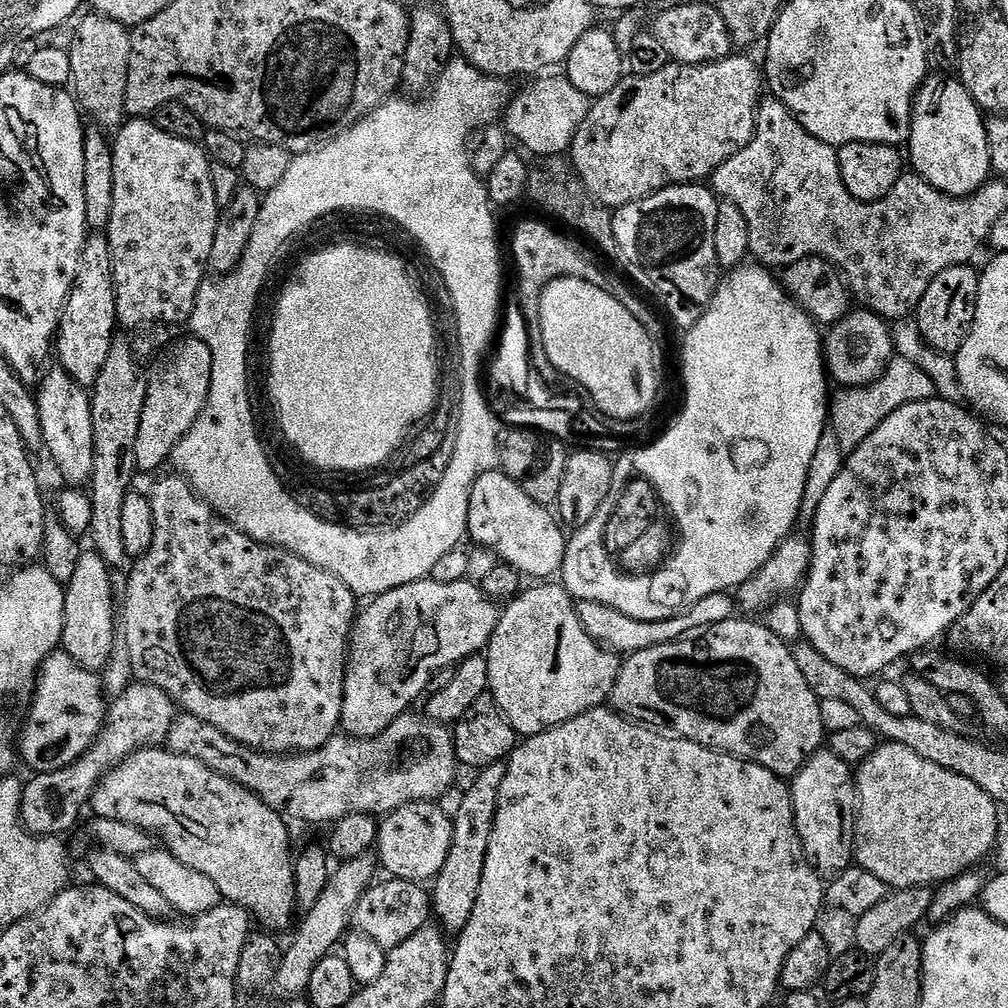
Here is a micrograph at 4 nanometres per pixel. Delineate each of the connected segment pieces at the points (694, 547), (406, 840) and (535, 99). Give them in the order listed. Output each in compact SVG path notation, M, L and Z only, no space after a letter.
M741 266L735 269L729 275L732 277L729 280L727 277L721 283L719 292L712 299L712 307L704 311L704 315L700 317L700 321L694 327L687 329L685 336L688 337L684 340L684 409L677 414L676 421L661 434L660 440L654 441L649 448L640 448L637 452L630 453L626 460L627 467L639 469L639 472L652 476L653 480L656 480L656 484L660 484L660 488L665 494L676 497L674 506L682 513L682 522L678 525L678 532L684 539L680 544L680 549L676 552L676 557L674 557L674 552L663 567L651 574L626 574L619 563L614 562L614 556L608 552L600 552L604 548L604 528L600 522L577 528L573 535L576 537L573 540L571 537L567 541L562 569L563 587L567 588L573 601L598 602L606 610L612 611L613 608L621 617L641 620L644 623L677 617L708 595L739 589L741 584L745 584L751 576L755 576L759 572L760 567L776 553L780 544L793 535L800 518L800 507L806 494L806 478L810 474L810 462L814 462L814 454L818 454L818 446L830 424L830 392L828 396L830 376L826 371L825 353L822 351L822 332L816 321L785 292L783 283L777 277L775 280L772 277L775 275L767 267L748 267Z
M421 802L419 804L404 804L395 808L379 821L376 834L375 851L378 855L378 864L381 869L388 871L389 877L398 880L411 880L413 882L432 882L439 876L442 866L446 866L446 858L450 854L452 845L453 817L446 815L440 809L439 803Z
M563 75L551 76L537 79L532 82L537 84L530 85L525 92L520 92L517 96L515 93L502 120L507 135L515 143L517 140L525 153L532 152L538 158L565 155L567 148L569 151L573 147L576 132L593 106L589 96L582 94L582 90L578 90L578 86L574 86Z

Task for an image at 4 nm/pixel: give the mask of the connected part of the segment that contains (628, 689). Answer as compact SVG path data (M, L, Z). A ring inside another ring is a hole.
M733 618L712 626L695 638L683 638L670 641L668 644L652 646L641 652L631 653L621 663L616 685L612 688L610 697L611 707L633 722L639 722L644 726L651 726L656 730L667 729L671 735L679 739L701 744L707 748L714 749L716 752L726 752L730 756L738 756L741 760L752 760L755 764L760 764L763 768L769 768L770 771L775 772L781 778L795 776L799 772L800 767L811 756L821 751L822 745L825 743L826 729L824 719L822 718L822 710L820 709L822 701L818 699L812 687L806 682L802 670L798 670L798 662L796 661L793 649L791 647L787 648L789 645L783 639L780 639L772 633L767 623L755 624L752 620L755 619Z

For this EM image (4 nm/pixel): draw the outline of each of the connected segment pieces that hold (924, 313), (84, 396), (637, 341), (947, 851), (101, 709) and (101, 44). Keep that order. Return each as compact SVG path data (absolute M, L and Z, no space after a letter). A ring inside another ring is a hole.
M963 264L944 270L930 284L930 290L916 307L914 323L920 328L920 333L930 348L935 348L941 354L955 354L966 342L968 331L976 320L976 303L980 289L980 272L975 267Z
M63 370L49 371L39 381L36 402L41 416L47 455L52 455L60 476L68 486L84 486L94 474L96 443L92 425L92 398L81 384L75 384Z
M569 276L558 278L546 286L540 308L544 312L544 329L538 344L548 344L546 358L550 358L561 376L572 372L576 380L584 380L596 392L600 408L612 412L612 416L636 416L644 408L657 407L658 352L648 348L648 340L644 340L648 331L607 287Z
M884 742L879 745L874 753L859 765L858 771L854 776L854 787L856 790L856 799L858 807L856 808L856 823L854 825L854 860L859 867L864 868L876 878L880 878L889 889L914 889L929 888L933 886L941 886L957 878L963 877L967 868L972 868L984 855L991 853L998 844L998 833L1001 831L1000 820L996 817L998 805L995 800L990 798L990 794L986 794L986 790L982 790L974 782L970 782L970 778L962 778L962 774L954 774L950 770L946 770L942 766L938 766L934 762L922 758L914 750L906 747L904 744L895 742Z
M57 650L44 659L36 682L36 695L28 709L24 727L18 741L18 752L33 769L33 773L57 772L68 768L96 740L106 719L106 689L101 677L88 672L70 658L70 654Z
M88 14L76 32L76 45L71 45L71 87L83 111L93 116L101 129L119 129L125 123L126 82L130 66L132 33L127 27L105 16Z

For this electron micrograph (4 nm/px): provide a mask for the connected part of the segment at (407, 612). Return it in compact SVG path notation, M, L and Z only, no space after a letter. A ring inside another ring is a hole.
M431 578L419 580L375 597L369 604L372 605L365 612L363 609L352 625L348 667L344 674L344 705L340 715L340 728L359 740L370 740L382 734L398 717L405 715L411 709L408 707L429 691L432 679L443 668L451 668L469 656L483 653L502 613L499 607L496 609L497 601L479 583L469 579L445 584Z

